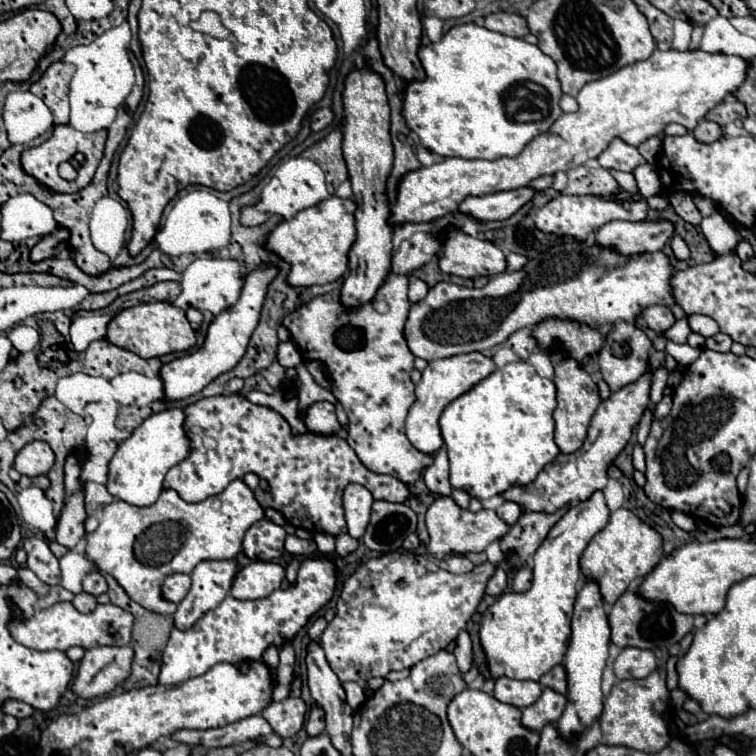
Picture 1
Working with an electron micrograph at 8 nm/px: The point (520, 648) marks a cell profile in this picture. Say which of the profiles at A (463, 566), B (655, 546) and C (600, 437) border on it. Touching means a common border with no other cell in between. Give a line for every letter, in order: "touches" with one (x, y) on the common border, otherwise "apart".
A: apart
B: touches (587, 545)
C: touches (585, 498)

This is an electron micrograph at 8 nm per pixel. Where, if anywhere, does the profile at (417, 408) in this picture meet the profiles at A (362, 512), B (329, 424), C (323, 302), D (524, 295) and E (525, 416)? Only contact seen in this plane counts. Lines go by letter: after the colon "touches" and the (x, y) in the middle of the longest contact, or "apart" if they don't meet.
A: apart
B: apart
C: touches (404, 427)
D: touches (455, 355)
E: touches (455, 399)

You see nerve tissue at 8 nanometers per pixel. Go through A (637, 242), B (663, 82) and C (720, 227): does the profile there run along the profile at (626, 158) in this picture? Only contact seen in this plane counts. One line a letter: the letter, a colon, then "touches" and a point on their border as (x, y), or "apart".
A: apart
B: touches (621, 139)
C: apart

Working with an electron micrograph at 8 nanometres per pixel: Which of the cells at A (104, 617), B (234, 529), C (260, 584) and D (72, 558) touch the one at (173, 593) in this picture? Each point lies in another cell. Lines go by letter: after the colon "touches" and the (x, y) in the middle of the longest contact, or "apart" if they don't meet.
A: apart
B: touches (165, 580)
C: apart
D: apart

